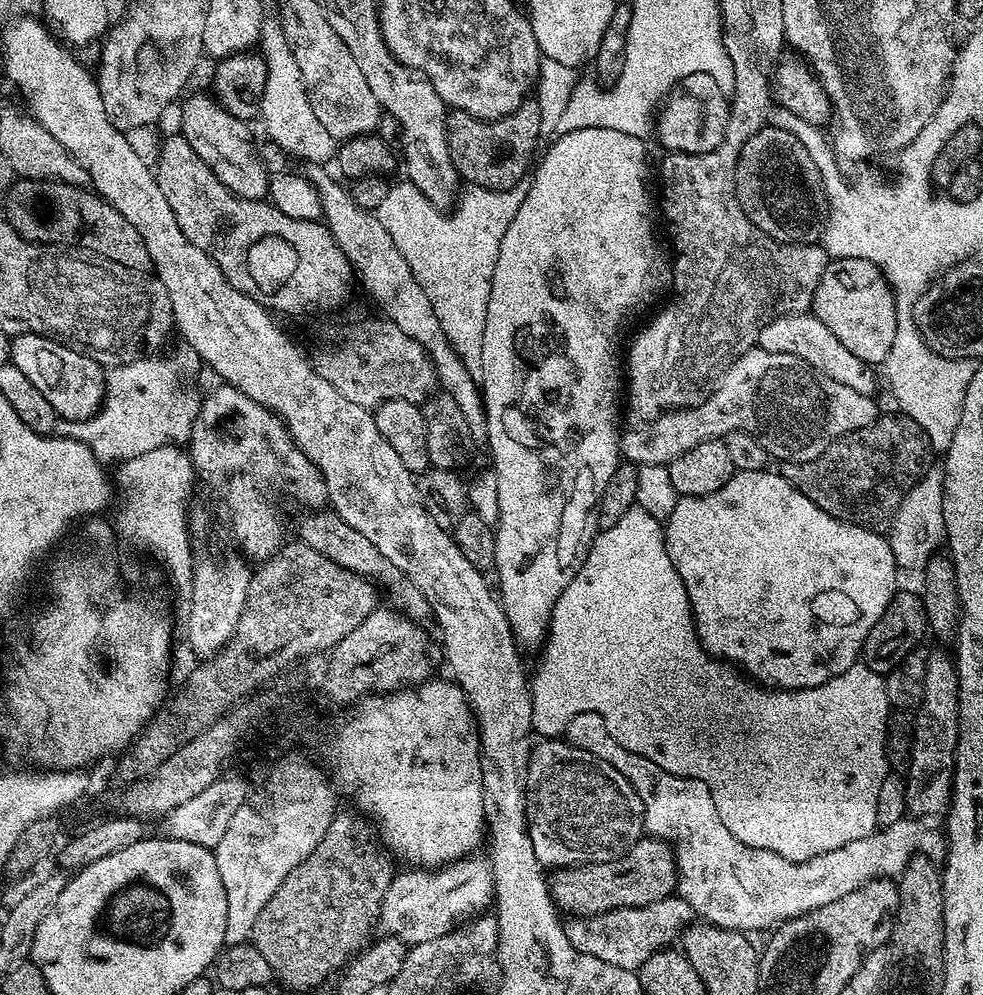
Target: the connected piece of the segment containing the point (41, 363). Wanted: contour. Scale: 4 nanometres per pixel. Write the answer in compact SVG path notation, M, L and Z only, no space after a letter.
M29 331L20 335L24 336L18 337L17 340L15 337L10 344L11 363L16 364L18 370L22 370L22 374L26 374L26 378L30 378L34 386L38 386L38 390L42 390L42 395L50 401L50 406L54 406L57 417L66 420L85 420L94 415L104 402L105 369L83 352L70 348L59 340L49 340L47 336L36 336Z

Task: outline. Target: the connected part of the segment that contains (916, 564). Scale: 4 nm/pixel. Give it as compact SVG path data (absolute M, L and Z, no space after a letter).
M929 467L918 483L902 498L896 516L890 525L887 537L896 559L897 569L919 573L930 562L930 558L941 551L944 539L944 519L942 518L942 498L944 497L944 478L941 469Z

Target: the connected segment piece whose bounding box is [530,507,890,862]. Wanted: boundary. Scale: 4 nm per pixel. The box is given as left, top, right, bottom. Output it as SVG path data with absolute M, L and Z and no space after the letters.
M631 508L626 514L622 514L622 518L618 518L618 522L614 522L614 526L597 531L592 537L592 545L578 574L574 574L570 586L562 590L558 602L552 608L552 622L548 625L548 635L543 641L543 648L544 657L536 668L536 677L531 677L530 680L532 726L537 737L559 737L567 729L570 718L583 712L598 714L606 730L614 738L614 742L626 746L626 750L642 758L650 758L650 762L662 766L662 770L670 770L670 774L689 776L706 782L710 798L714 798L714 810L718 810L718 818L722 818L722 826L726 826L726 830L730 830L730 834L734 834L738 842L746 842L746 846L762 850L774 850L774 854L782 854L782 858L794 862L802 862L818 854L838 850L838 846L846 846L846 842L866 838L871 832L876 831L878 790L890 774L888 759L884 756L884 735L888 729L890 715L888 695L884 689L884 676L870 670L862 662L857 662L850 670L838 674L817 688L791 690L773 690L768 686L736 688L737 669L731 663L711 656L700 645L700 640L696 636L696 626L692 622L692 607L688 601L686 586L674 562L670 562L670 554L664 545L664 524L656 517L646 514L646 510Z

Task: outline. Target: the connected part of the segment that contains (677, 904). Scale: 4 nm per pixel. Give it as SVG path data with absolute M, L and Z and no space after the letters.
M678 895L667 896L650 906L619 908L601 912L599 916L578 916L564 924L564 932L579 952L602 958L610 966L636 972L654 953L667 949L672 939L679 937L693 923L694 913L690 902Z

